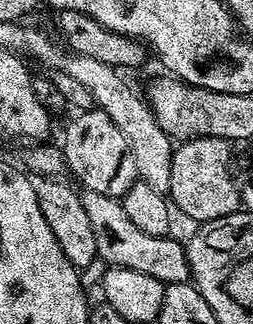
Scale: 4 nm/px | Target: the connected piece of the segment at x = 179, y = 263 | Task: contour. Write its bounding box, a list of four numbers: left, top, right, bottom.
[82,190,189,283]

